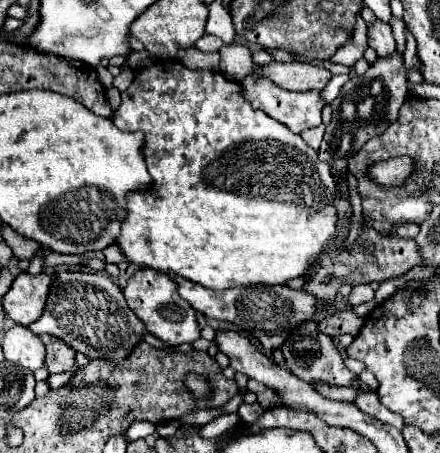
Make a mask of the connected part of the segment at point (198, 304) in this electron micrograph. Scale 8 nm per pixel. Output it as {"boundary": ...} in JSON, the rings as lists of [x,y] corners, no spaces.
{"boundary":[[[177,279],[175,283],[179,287],[179,295],[199,313],[205,313],[213,319],[231,321],[251,335],[255,335],[263,349],[271,351],[283,345],[287,335],[301,323],[313,317],[317,299],[305,291],[295,291],[291,287],[233,287],[229,291],[209,291],[207,287],[201,287],[199,283],[189,283],[189,279]]]}

